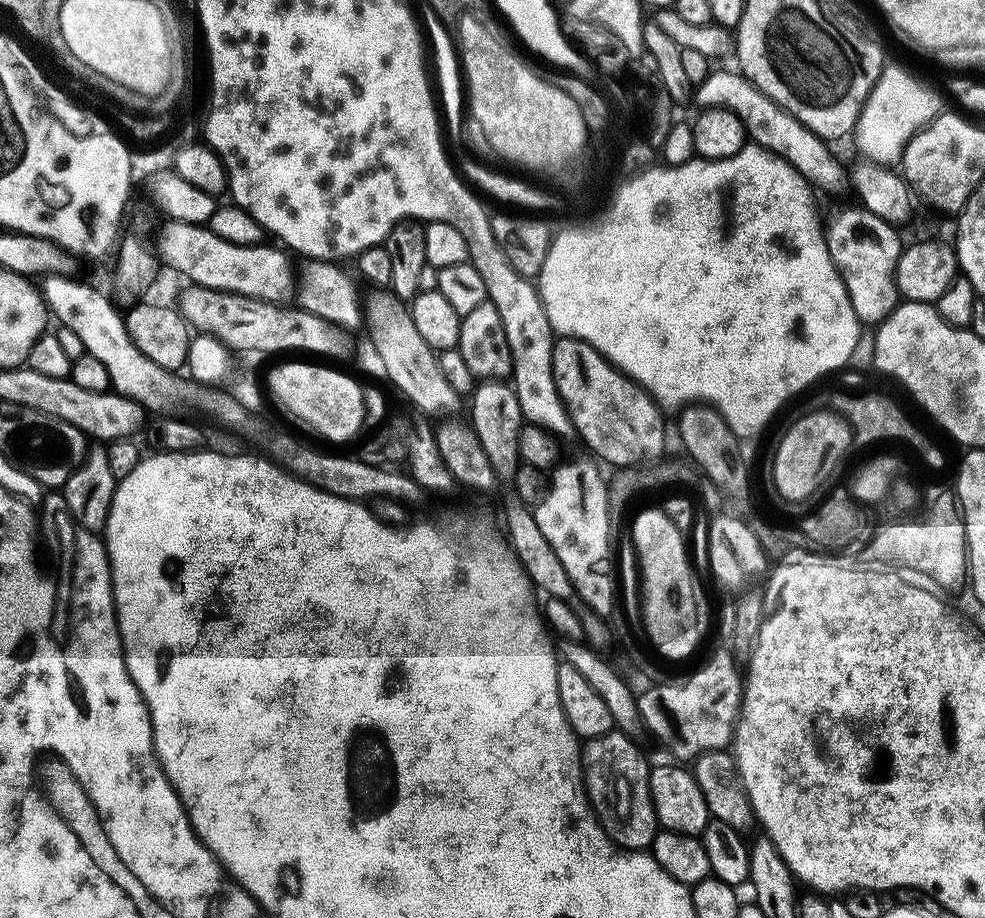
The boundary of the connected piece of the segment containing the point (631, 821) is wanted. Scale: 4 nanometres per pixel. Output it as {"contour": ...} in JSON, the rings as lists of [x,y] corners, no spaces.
{"contour":[[[613,730],[587,741],[582,748],[584,787],[609,840],[629,850],[648,850],[658,825],[648,781],[650,763],[634,740],[625,732]]]}

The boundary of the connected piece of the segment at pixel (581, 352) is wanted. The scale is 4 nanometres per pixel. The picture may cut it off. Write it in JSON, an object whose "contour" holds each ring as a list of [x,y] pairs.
{"contour":[[[566,336],[557,339],[552,345],[552,377],[556,383],[556,389],[560,395],[560,400],[564,404],[564,411],[567,412],[568,417],[572,419],[572,426],[575,435],[580,435],[602,459],[608,464],[616,464],[615,466],[640,466],[645,462],[656,462],[660,455],[664,452],[664,420],[662,415],[662,409],[643,388],[640,387],[636,381],[630,379],[630,377],[624,375],[616,365],[609,362],[609,360],[603,356],[600,352],[597,352],[595,348],[591,348],[585,340],[576,340],[572,336]]]}

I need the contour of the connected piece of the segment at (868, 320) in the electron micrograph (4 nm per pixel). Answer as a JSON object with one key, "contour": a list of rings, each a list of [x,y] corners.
{"contour":[[[863,206],[848,208],[840,212],[826,228],[828,249],[836,267],[842,270],[844,289],[854,306],[854,314],[861,325],[879,325],[886,319],[902,297],[896,289],[896,267],[900,261],[902,243],[893,225],[870,214]]]}

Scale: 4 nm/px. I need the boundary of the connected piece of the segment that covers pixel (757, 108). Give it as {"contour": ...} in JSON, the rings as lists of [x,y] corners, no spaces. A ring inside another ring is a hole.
{"contour":[[[716,70],[709,71],[706,82],[702,82],[695,89],[694,92],[695,103],[700,103],[701,109],[706,108],[725,108],[734,114],[738,114],[738,118],[744,124],[744,130],[747,139],[751,143],[756,144],[760,148],[766,148],[775,156],[780,156],[783,160],[792,164],[800,173],[804,175],[804,179],[808,181],[809,185],[821,188],[824,192],[829,192],[830,195],[836,196],[840,192],[840,179],[845,179],[846,168],[839,164],[838,161],[832,157],[832,152],[827,143],[821,140],[820,137],[815,136],[806,126],[802,126],[802,122],[798,122],[798,118],[794,118],[786,110],[782,110],[770,98],[766,98],[766,94],[762,94],[762,90],[758,90],[751,84],[750,81],[744,77],[739,71],[733,72],[716,72]]]}

